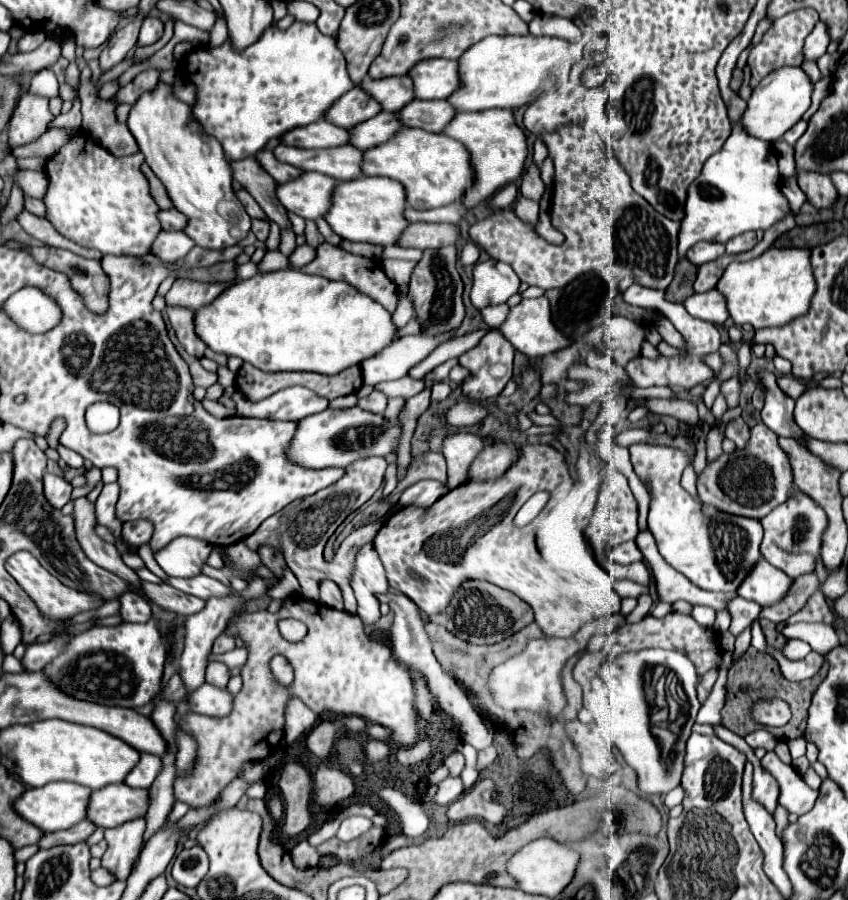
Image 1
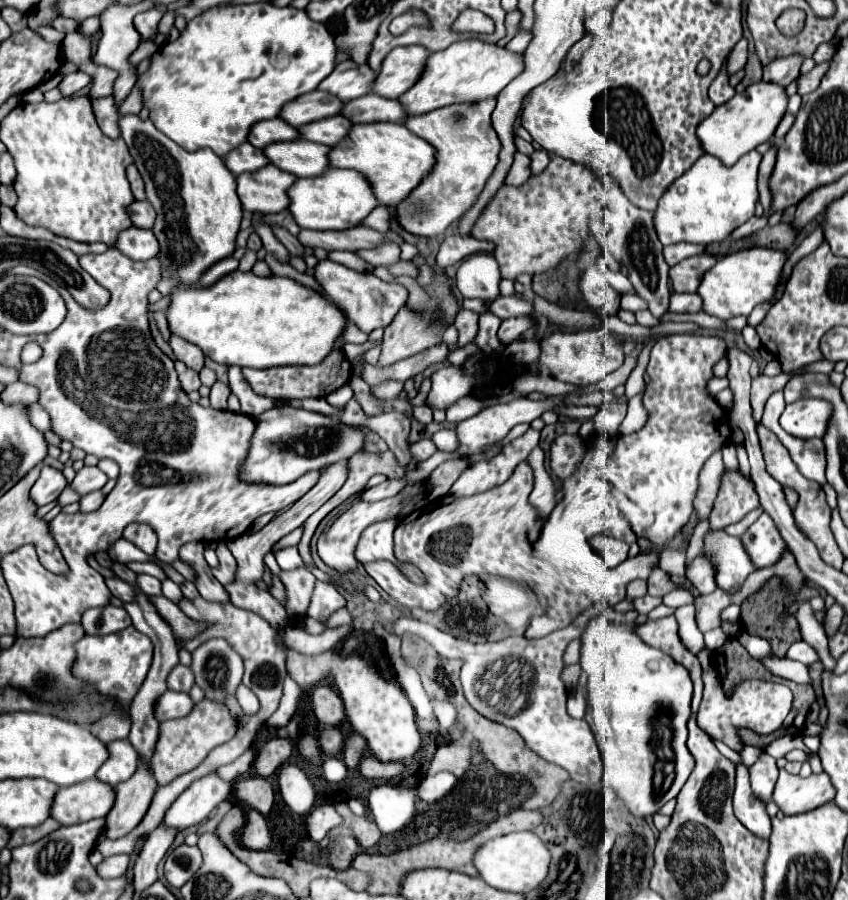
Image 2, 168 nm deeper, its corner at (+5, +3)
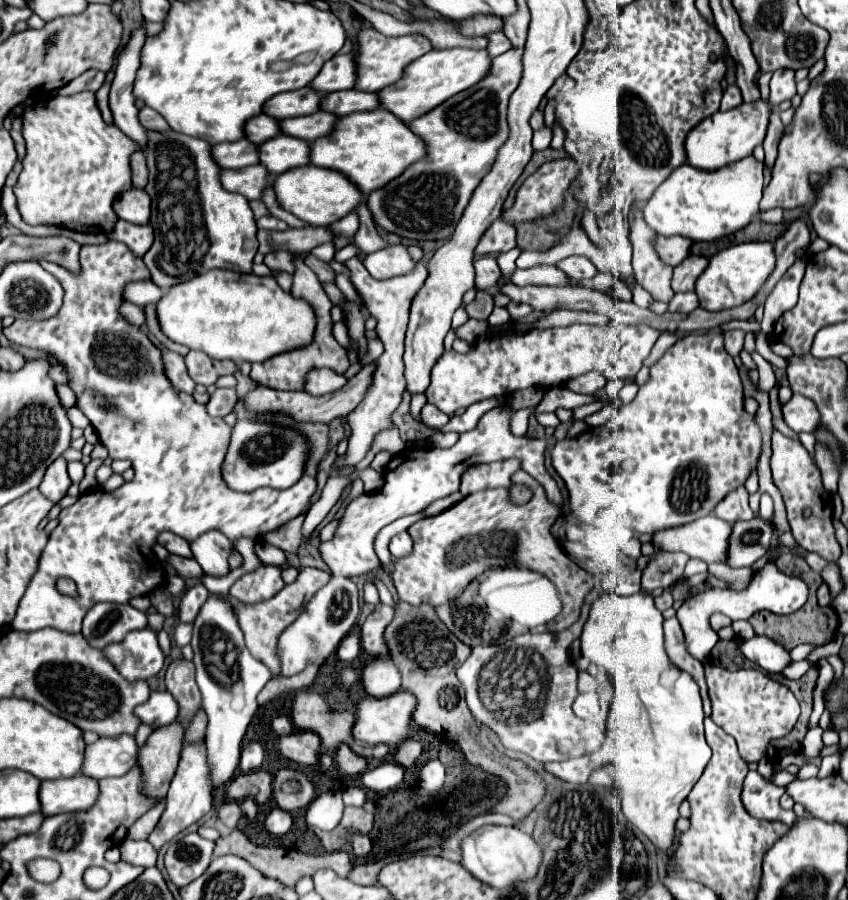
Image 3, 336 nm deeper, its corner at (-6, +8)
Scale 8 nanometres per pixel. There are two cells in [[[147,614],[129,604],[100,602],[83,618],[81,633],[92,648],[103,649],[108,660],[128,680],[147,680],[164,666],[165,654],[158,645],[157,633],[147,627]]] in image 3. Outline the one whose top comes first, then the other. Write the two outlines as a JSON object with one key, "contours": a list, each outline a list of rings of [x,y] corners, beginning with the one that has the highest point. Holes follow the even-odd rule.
{"contours":[[[[100,602],[83,618],[81,633],[88,645],[104,649],[124,641],[132,631],[147,628],[147,614],[129,604]]],[[[150,628],[132,631],[123,642],[103,649],[108,660],[128,680],[147,680],[164,666],[165,654],[158,645],[157,633]]]]}

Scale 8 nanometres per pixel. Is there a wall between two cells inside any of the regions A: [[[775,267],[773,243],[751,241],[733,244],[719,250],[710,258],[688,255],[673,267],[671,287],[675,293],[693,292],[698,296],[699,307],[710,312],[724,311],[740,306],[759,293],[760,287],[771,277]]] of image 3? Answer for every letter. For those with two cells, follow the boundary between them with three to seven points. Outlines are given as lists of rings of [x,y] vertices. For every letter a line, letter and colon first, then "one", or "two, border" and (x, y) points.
A: two, border (709, 258), (707, 266), (695, 279), (694, 290)

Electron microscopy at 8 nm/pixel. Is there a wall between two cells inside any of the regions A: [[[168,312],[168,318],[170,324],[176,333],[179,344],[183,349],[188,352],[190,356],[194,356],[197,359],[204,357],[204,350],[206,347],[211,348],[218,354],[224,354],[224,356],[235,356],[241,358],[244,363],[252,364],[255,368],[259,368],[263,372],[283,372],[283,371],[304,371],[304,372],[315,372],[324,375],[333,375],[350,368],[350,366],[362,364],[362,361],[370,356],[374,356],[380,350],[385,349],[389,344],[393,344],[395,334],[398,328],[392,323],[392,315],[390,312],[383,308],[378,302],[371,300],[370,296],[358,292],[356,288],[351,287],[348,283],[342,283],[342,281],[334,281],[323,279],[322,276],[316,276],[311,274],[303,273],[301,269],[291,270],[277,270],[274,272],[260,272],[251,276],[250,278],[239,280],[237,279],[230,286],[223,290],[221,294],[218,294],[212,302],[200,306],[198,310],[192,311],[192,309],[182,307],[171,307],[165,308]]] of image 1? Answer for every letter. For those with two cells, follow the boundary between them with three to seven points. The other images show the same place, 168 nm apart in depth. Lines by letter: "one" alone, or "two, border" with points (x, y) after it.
A: two, border (194, 311), (193, 331), (206, 346)

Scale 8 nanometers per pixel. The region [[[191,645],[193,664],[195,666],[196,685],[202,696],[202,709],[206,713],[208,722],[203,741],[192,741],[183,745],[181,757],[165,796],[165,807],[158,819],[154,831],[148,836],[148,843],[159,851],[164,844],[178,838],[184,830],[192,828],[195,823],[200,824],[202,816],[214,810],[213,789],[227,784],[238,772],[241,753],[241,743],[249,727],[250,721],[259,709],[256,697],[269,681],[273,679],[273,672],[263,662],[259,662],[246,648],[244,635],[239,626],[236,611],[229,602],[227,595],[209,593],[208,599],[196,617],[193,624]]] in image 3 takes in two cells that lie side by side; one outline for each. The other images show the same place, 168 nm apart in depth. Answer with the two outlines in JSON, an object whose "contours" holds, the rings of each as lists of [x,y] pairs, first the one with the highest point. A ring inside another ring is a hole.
{"contours":[[[[209,593],[193,625],[189,645],[193,651],[195,679],[202,696],[202,709],[208,719],[204,741],[211,766],[211,783],[213,789],[216,789],[227,784],[238,772],[241,743],[252,717],[260,707],[256,697],[274,675],[268,666],[256,660],[246,648],[235,608],[227,595]]],[[[192,741],[183,745],[181,757],[165,796],[165,807],[158,819],[154,831],[148,836],[148,843],[159,851],[164,844],[178,838],[184,830],[192,828],[195,823],[200,824],[202,816],[214,810],[213,784],[211,783],[211,766],[209,764],[206,741]]]]}

